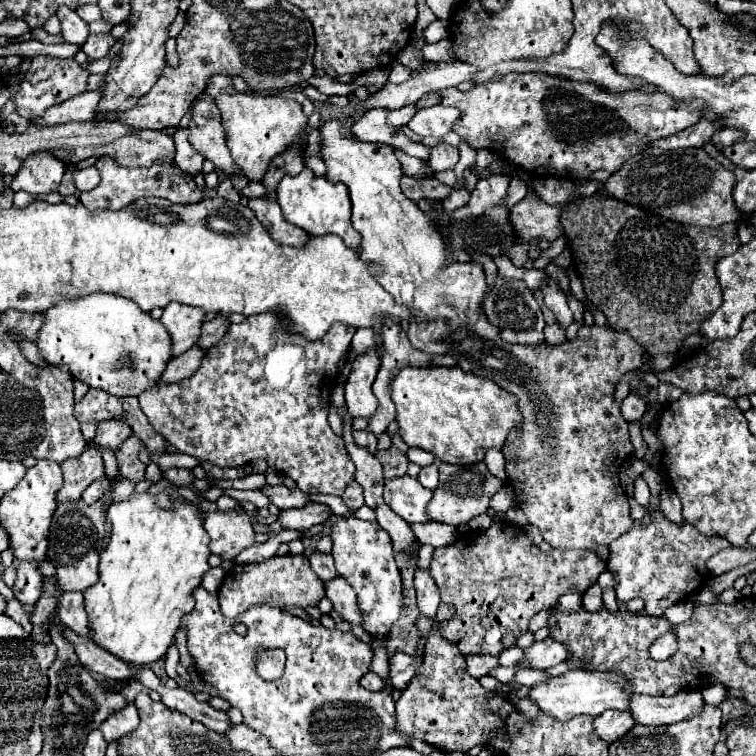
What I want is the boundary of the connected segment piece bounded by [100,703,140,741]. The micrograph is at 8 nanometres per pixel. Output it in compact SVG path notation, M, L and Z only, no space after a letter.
M132 703L126 705L124 709L120 709L118 713L112 713L112 715L100 725L104 739L106 739L106 741L116 741L116 739L128 735L130 731L134 731L134 727L138 727L138 723L140 723L138 719L140 719L140 717L138 717L138 711L136 711L136 707L134 707Z

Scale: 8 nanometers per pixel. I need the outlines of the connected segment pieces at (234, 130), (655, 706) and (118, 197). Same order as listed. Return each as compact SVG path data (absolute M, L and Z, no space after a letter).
M246 89L244 93L220 93L216 97L216 105L222 111L222 123L228 135L228 149L232 151L232 159L242 169L242 173L254 181L260 181L264 177L266 167L274 155L296 143L306 123L302 105L278 93L260 95L252 89Z
M698 689L678 691L674 697L632 695L630 713L638 725L672 725L696 715L704 709L704 699Z
M102 157L98 159L96 163L100 175L102 175L102 181L96 189L92 191L86 191L86 193L80 193L80 201L84 207L88 207L88 211L98 211L98 209L112 209L112 211L118 211L126 205L130 205L132 201L136 201L138 197L162 197L162 199L168 199L172 203L198 203L204 199L204 193L206 189L204 187L198 187L194 177L190 175L184 175L180 171L180 167L176 167L176 163L154 163L152 167L122 167L118 165L114 159L110 157Z

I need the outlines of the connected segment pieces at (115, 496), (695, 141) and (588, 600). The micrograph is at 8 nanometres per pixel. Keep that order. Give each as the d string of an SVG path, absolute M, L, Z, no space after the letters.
M120 473L116 475L116 477L108 477L108 481L110 481L110 491L108 493L104 493L102 495L102 503L104 503L104 507L102 507L102 511L106 511L108 509L108 505L112 503L112 501L122 501L122 499L128 499L130 497L130 493L134 491L134 483L130 481L130 479L126 479L126 477L122 477Z
M700 119L696 125L668 137L668 139L659 139L654 141L650 146L658 147L664 150L701 148L706 145L706 141L714 135L714 131L718 131L718 123L712 123L708 119Z
M592 585L592 587L582 595L582 605L584 605L584 609L590 611L590 613L596 613L596 611L600 611L600 609L604 607L604 605L602 605L602 599L596 597L596 585Z

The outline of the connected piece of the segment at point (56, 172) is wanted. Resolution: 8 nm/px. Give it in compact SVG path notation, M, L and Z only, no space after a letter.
M40 153L24 161L20 171L14 175L12 191L26 191L30 195L42 195L58 191L66 165L54 155Z

